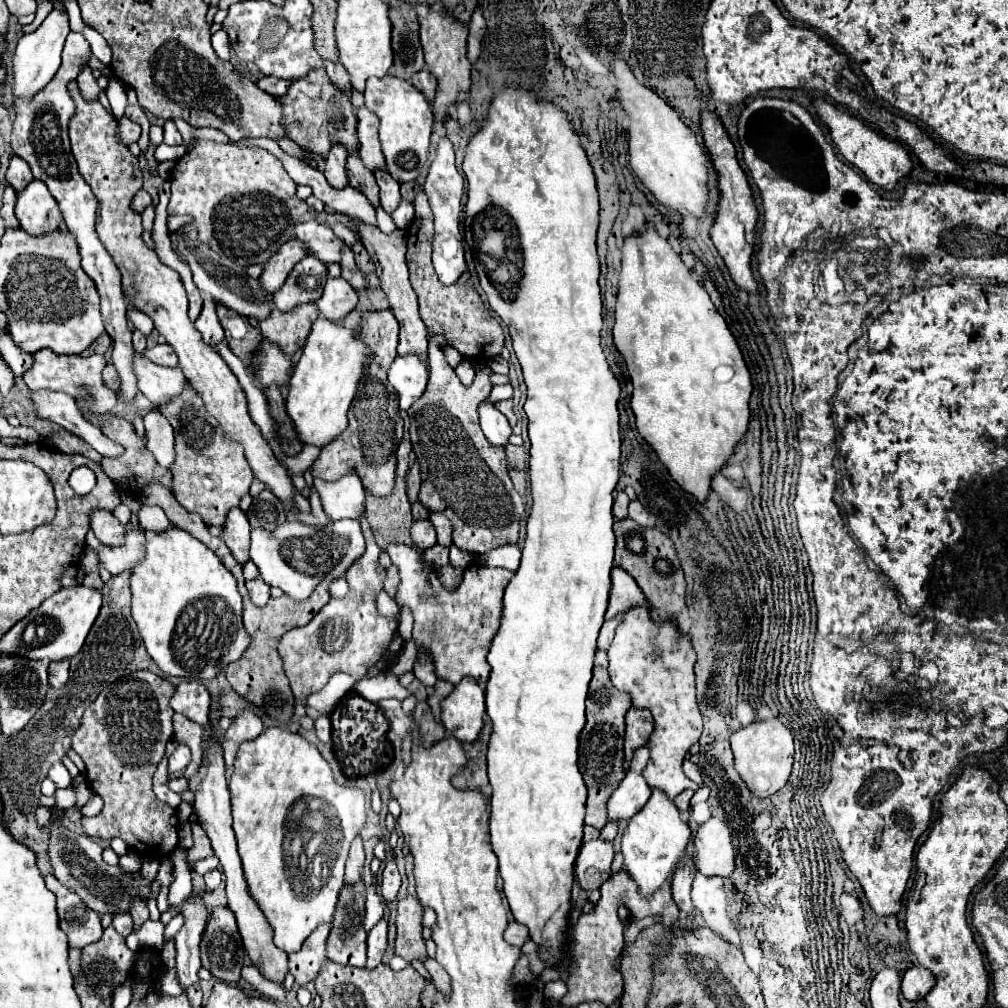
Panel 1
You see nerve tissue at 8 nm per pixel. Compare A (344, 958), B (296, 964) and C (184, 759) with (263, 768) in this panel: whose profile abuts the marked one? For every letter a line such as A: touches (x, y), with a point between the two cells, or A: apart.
A: touches (336, 903)
B: touches (308, 936)
C: apart

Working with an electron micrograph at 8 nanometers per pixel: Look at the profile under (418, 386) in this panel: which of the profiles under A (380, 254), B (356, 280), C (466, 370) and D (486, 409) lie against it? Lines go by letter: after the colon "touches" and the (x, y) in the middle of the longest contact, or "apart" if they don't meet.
A: touches (413, 353)
B: apart
C: apart
D: apart

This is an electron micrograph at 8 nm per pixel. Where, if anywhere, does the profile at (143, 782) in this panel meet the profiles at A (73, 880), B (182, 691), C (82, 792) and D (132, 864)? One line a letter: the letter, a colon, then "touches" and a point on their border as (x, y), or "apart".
A: touches (86, 835)
B: touches (170, 699)
C: touches (89, 785)
D: touches (138, 852)

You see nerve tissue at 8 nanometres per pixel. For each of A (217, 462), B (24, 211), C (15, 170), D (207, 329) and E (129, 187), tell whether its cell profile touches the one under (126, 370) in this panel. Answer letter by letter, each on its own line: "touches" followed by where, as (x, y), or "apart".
A: apart
B: touches (53, 197)
C: touches (26, 162)
D: apart
E: touches (92, 193)

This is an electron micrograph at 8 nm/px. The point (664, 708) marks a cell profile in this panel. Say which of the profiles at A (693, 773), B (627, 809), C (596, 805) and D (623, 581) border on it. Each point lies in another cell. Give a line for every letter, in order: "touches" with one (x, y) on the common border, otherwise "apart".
A: touches (688, 776)
B: touches (645, 780)
C: touches (612, 682)
D: touches (633, 605)

